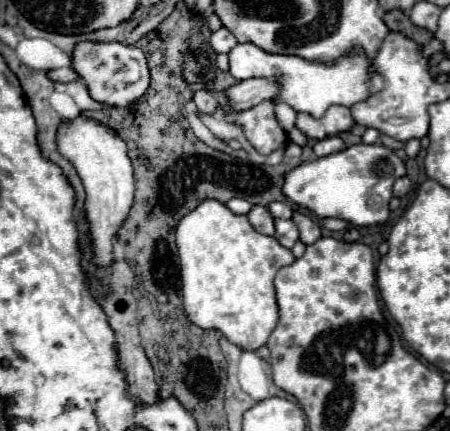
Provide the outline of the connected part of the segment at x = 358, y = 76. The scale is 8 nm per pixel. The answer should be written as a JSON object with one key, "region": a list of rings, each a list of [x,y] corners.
{"region":[[[236,44],[230,52],[230,74],[236,80],[246,78],[260,78],[260,76],[280,76],[282,80],[282,100],[276,102],[288,102],[296,112],[306,112],[314,118],[324,116],[324,112],[334,106],[354,106],[358,102],[364,102],[372,94],[384,88],[382,74],[376,72],[374,64],[368,60],[366,52],[362,48],[354,48],[352,52],[336,58],[334,62],[322,62],[322,60],[304,60],[300,56],[288,56],[288,54],[270,54],[258,48],[256,44]]]}

